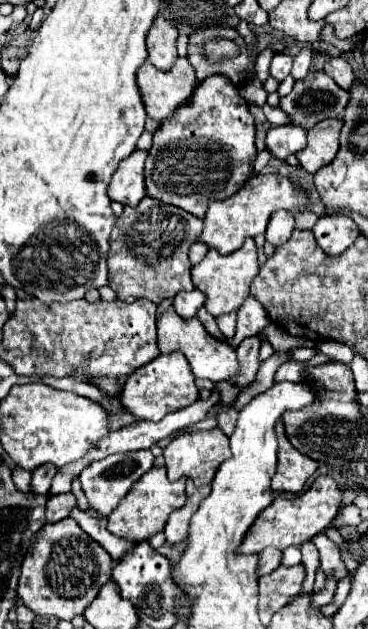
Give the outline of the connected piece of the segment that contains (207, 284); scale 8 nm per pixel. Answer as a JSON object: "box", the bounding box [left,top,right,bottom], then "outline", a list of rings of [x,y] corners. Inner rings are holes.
{"box":[192,237,258,317],"outline":[[[248,237],[248,241],[234,253],[230,255],[220,255],[218,251],[210,249],[204,257],[202,263],[192,267],[192,281],[196,289],[200,289],[206,295],[206,309],[214,317],[238,311],[240,305],[248,299],[250,295],[250,283],[258,275],[258,261],[256,261],[256,245],[254,239]]]}

